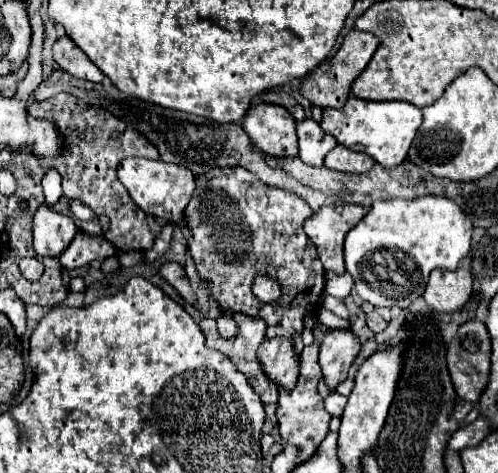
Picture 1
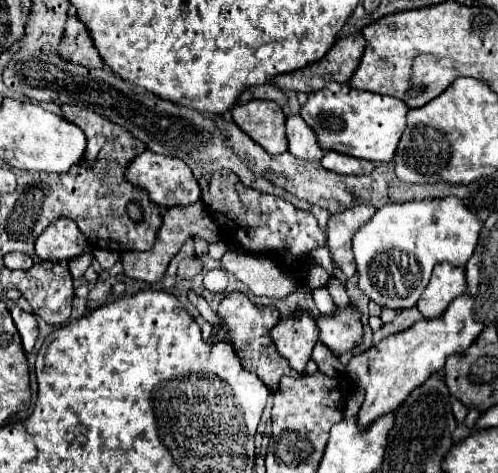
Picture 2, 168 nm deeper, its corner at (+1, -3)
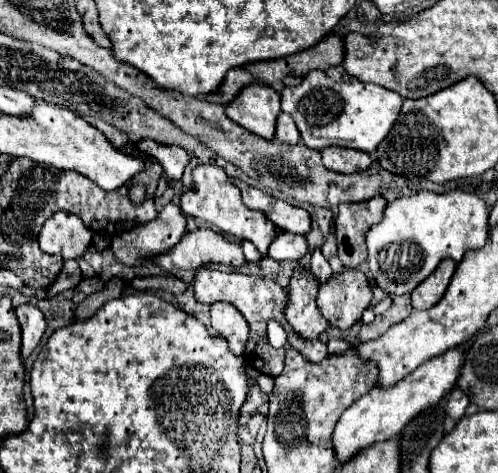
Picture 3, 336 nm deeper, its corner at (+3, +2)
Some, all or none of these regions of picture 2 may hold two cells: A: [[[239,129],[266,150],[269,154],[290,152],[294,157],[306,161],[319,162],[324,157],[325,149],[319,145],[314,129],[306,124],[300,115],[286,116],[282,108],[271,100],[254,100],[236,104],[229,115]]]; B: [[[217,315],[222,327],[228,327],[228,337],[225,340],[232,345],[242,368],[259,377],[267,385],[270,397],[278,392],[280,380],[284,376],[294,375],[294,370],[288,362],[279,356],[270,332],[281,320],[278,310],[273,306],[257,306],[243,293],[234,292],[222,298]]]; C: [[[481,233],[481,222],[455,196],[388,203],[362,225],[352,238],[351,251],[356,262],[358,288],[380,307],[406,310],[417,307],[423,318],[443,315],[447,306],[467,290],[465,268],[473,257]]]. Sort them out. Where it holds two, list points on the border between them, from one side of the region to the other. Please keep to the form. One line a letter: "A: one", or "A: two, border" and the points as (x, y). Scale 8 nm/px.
A: two, border (287, 117), (285, 119), (285, 137), (288, 151)
B: one
C: two, border (464, 268), (445, 261), (438, 262), (432, 268), (428, 282), (415, 306)

